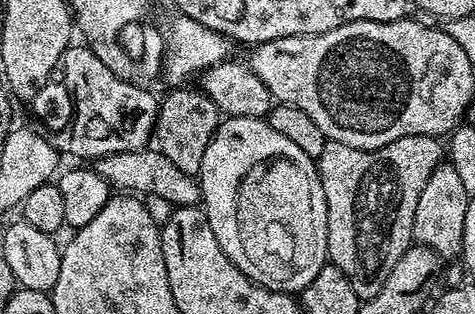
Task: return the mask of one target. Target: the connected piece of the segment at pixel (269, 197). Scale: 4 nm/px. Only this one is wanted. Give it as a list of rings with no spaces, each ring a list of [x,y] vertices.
[[[227,118],[220,121],[209,148],[205,148],[205,156],[207,158],[201,160],[201,168],[197,175],[201,208],[207,213],[209,228],[213,228],[213,236],[217,236],[217,244],[221,244],[221,252],[225,252],[225,256],[229,256],[229,260],[233,260],[233,264],[237,264],[237,268],[241,268],[241,272],[245,272],[245,276],[249,276],[249,280],[270,290],[295,296],[309,284],[313,284],[317,272],[321,272],[321,268],[328,265],[329,262],[327,257],[327,205],[316,159],[305,156],[305,152],[301,152],[301,148],[297,148],[297,144],[285,140],[285,136],[281,136],[281,132],[273,132],[271,125],[261,118]]]

